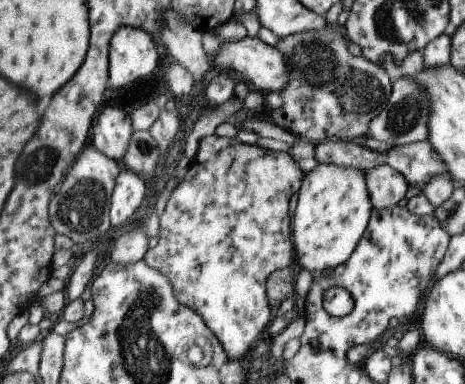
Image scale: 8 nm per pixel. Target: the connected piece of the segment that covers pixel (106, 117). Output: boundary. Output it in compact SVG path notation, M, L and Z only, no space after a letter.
M107 106L92 127L89 143L123 167L123 158L133 136L130 114L123 108Z

